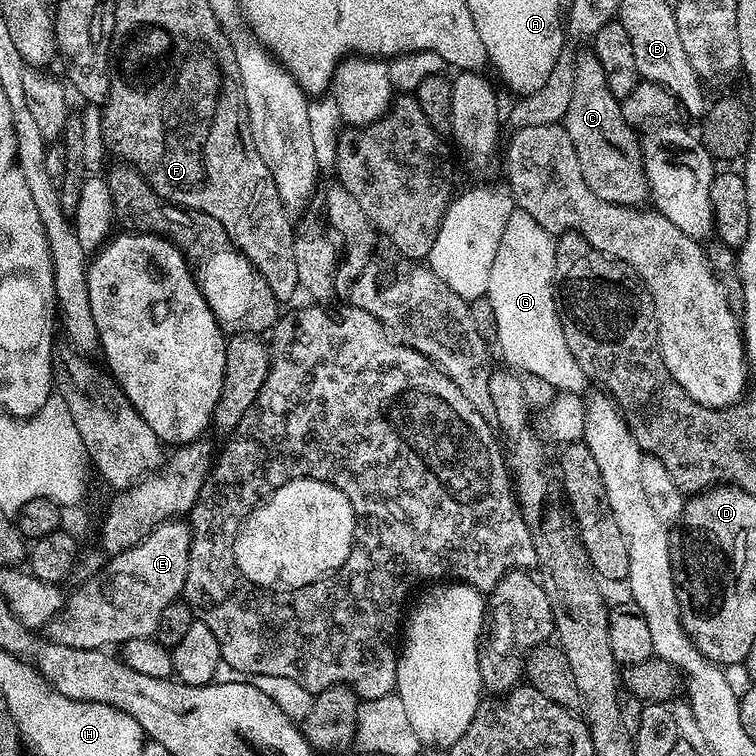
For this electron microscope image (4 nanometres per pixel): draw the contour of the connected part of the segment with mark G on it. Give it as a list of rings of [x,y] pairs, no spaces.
[[[514,210],[510,214],[510,218],[506,222],[506,230],[502,230],[502,242],[498,242],[498,254],[494,254],[494,266],[490,266],[490,282],[488,283],[487,297],[490,304],[494,308],[495,321],[497,323],[497,340],[496,344],[500,348],[500,352],[504,355],[504,360],[517,373],[537,375],[543,381],[548,382],[555,390],[561,393],[583,393],[584,384],[586,385],[586,377],[582,374],[582,370],[578,366],[578,362],[574,362],[574,354],[570,354],[570,346],[566,346],[566,334],[562,330],[562,322],[560,321],[560,313],[556,302],[556,294],[554,291],[554,281],[556,278],[556,242],[557,237],[551,232],[542,230],[542,226],[538,226],[538,222],[534,222],[534,218],[530,218],[530,214],[526,214],[522,210]]]

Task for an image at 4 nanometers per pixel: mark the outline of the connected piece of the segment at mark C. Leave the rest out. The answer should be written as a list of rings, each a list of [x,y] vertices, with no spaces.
[[[577,51],[574,59],[574,94],[570,97],[570,107],[566,109],[562,123],[566,134],[570,134],[570,142],[574,142],[574,154],[578,154],[582,178],[586,178],[586,186],[606,202],[627,208],[647,205],[650,189],[641,137],[636,137],[637,129],[622,118],[620,101],[610,94],[602,62],[598,62],[595,51]]]

